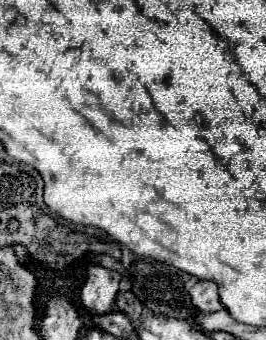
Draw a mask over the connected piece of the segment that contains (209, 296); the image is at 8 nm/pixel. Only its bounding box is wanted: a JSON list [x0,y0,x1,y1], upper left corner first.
[189,282,221,312]

